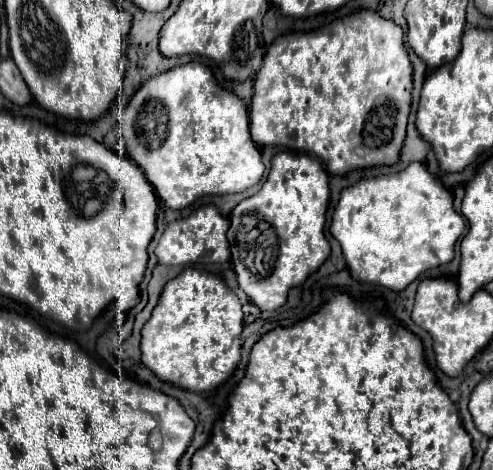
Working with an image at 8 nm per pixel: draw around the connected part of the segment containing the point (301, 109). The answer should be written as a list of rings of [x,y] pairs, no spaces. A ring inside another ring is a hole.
[[[360,10],[356,14],[335,19],[330,26],[304,31],[304,33],[293,32],[282,35],[268,48],[262,68],[254,82],[254,96],[250,102],[250,134],[258,146],[284,146],[290,150],[302,150],[302,152],[314,154],[316,158],[320,158],[326,164],[330,174],[344,176],[358,168],[390,166],[400,160],[402,142],[406,138],[406,122],[408,122],[408,114],[410,114],[410,92],[412,92],[412,64],[408,60],[408,52],[404,46],[402,28],[396,22],[382,18],[380,14],[376,14],[372,10]]]

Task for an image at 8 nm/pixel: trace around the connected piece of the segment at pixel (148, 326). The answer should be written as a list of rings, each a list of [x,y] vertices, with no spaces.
[[[186,268],[164,286],[160,300],[142,328],[142,362],[160,380],[190,392],[218,388],[238,366],[242,340],[242,304],[220,276]]]

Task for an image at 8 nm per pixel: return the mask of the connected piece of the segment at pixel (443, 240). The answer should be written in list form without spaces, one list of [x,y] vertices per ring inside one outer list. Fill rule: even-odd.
[[[412,162],[404,172],[366,178],[344,188],[332,216],[330,232],[340,242],[348,270],[358,282],[380,284],[400,292],[422,272],[448,264],[454,258],[454,244],[464,232],[464,220],[452,206],[452,194],[424,168],[424,164]]]

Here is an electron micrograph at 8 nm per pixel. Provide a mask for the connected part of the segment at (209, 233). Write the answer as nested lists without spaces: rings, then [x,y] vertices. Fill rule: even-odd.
[[[202,206],[188,218],[180,218],[172,224],[168,224],[166,232],[162,234],[158,246],[156,246],[156,256],[160,264],[166,266],[178,266],[178,264],[192,264],[198,262],[206,252],[214,252],[216,262],[226,262],[230,258],[230,248],[228,248],[228,218],[222,216],[214,206]]]

